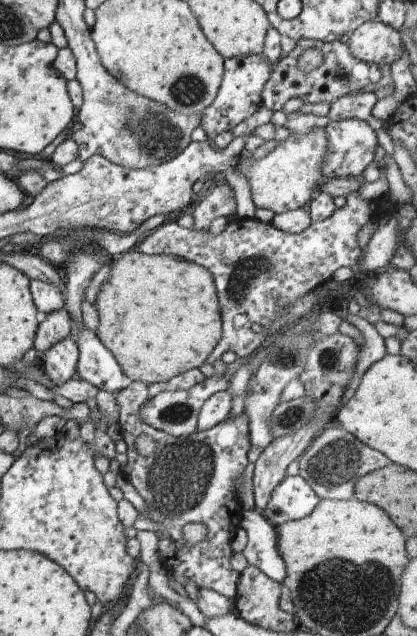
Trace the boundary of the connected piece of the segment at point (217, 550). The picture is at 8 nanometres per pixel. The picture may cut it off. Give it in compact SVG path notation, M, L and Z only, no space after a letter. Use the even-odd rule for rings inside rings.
M131 381L125 389L118 391L118 396L116 396L116 402L120 406L118 423L121 426L121 438L127 444L125 453L128 456L128 462L122 468L122 474L127 477L146 502L148 512L146 512L145 518L164 524L164 528L156 533L158 537L157 554L161 557L166 571L174 576L174 580L184 587L188 583L192 583L197 589L212 588L226 598L236 598L240 574L232 568L231 558L234 553L230 544L236 536L236 530L240 527L243 515L242 504L236 490L236 481L249 463L247 453L251 442L248 416L242 413L238 418L228 417L228 420L216 424L210 430L197 431L190 436L175 437L166 434L163 430L154 430L154 427L152 428L140 420L140 408L166 388L172 388L172 386L164 386L164 383L146 384L145 382ZM142 434L154 438L156 450L150 456L142 456L136 450L136 438ZM188 522L202 523L206 526L206 538L194 546L186 544L182 534L182 528Z

